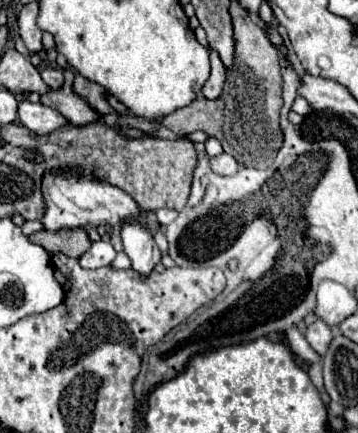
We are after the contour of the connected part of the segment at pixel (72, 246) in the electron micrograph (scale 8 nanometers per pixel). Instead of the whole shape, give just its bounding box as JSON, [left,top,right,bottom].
[29,229,91,257]

